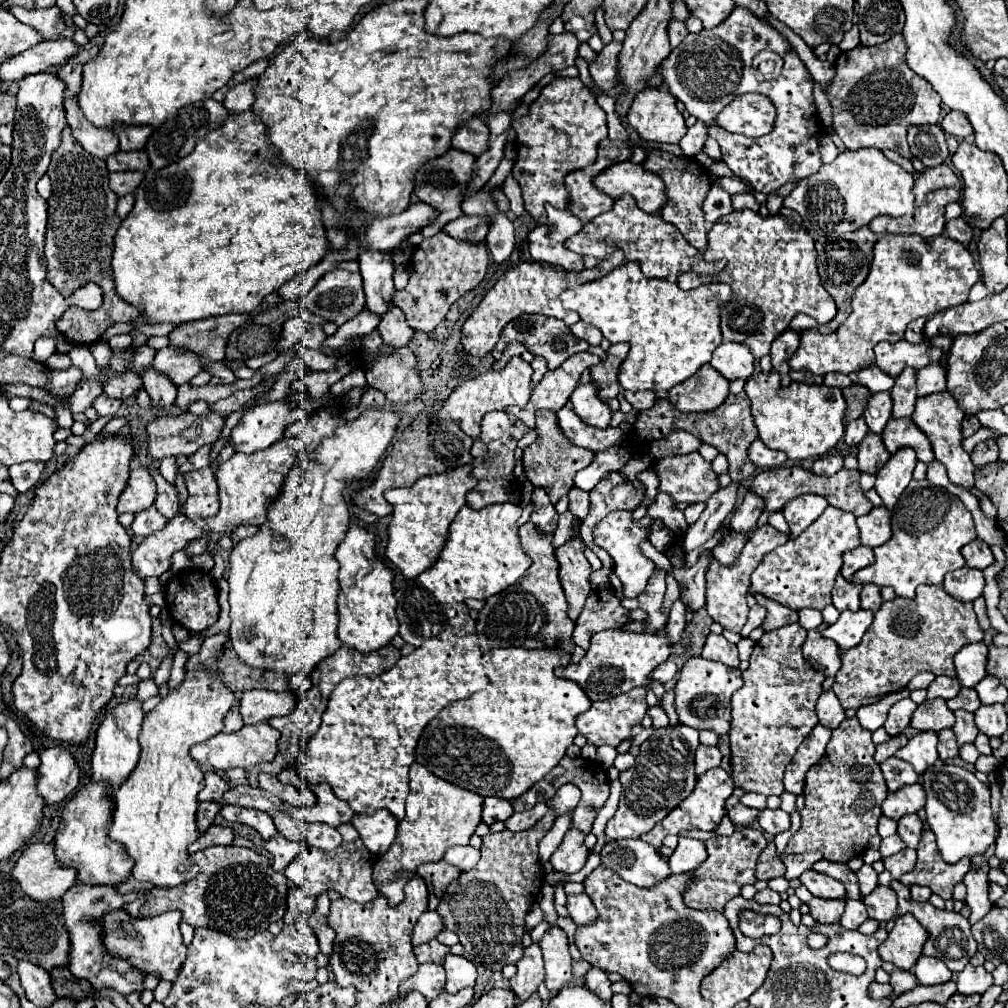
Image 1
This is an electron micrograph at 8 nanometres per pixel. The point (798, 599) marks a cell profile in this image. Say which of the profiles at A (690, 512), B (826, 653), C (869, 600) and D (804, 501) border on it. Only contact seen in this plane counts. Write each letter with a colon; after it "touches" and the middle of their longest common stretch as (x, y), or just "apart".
A: apart
B: apart
C: apart
D: touches (811, 523)

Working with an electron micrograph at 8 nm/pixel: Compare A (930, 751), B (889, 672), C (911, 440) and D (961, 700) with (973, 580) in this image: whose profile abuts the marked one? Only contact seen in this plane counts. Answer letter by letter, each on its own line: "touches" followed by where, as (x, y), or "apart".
A: apart
B: touches (955, 597)
C: apart
D: apart

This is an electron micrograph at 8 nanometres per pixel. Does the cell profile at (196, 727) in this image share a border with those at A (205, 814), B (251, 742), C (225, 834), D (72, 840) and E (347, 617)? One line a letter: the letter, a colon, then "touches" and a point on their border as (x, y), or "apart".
A: touches (195, 819)
B: touches (199, 743)
C: touches (190, 844)
D: touches (118, 840)
E: apart

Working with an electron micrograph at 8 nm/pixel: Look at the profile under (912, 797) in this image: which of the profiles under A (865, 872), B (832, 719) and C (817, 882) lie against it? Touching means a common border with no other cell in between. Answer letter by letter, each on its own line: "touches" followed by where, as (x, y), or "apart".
A: apart
B: apart
C: apart

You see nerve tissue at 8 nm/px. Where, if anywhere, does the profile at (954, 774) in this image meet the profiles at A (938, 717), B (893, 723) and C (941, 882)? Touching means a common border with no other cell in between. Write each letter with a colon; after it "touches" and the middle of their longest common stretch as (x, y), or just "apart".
A: apart
B: apart
C: touches (939, 851)

